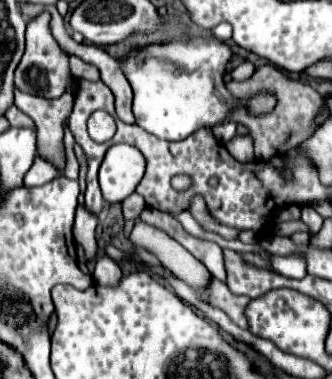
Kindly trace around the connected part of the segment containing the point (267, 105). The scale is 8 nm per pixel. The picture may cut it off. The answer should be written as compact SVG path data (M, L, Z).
M258 94L252 100L248 100L248 108L252 114L264 114L266 110L270 110L274 104L274 96L272 94Z

